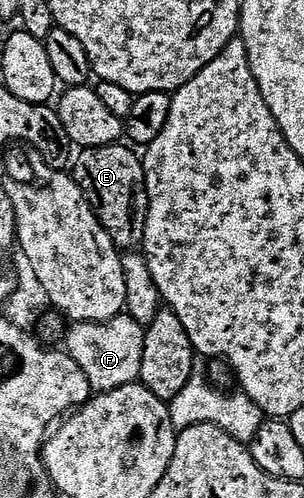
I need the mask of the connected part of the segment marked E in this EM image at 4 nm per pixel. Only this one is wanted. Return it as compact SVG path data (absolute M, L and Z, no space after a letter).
M124 143L112 144L102 147L79 148L74 153L73 179L83 195L86 197L87 203L90 205L98 221L107 229L108 235L117 248L130 249L138 241L139 235L143 230L143 209L144 209L144 173L141 156L134 153L131 146L126 147Z

